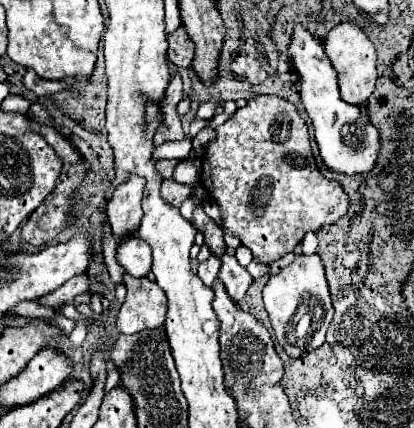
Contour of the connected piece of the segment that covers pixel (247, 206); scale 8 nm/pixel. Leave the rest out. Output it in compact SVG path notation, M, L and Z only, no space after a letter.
M257 95L249 99L247 107L237 109L229 121L217 127L217 139L209 143L203 157L201 183L219 203L225 227L263 263L273 263L285 253L291 253L305 233L317 231L325 223L335 223L347 213L349 205L339 183L319 173L311 153L307 125L297 113L297 107L275 95Z

